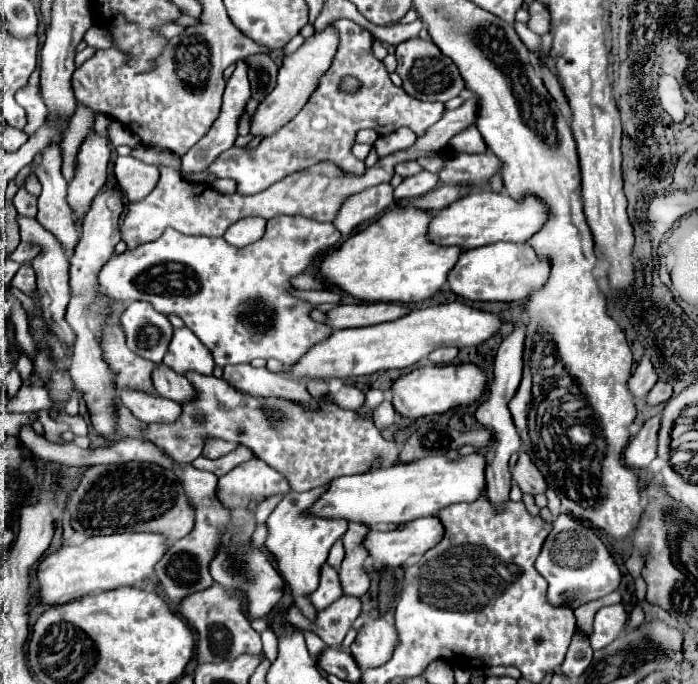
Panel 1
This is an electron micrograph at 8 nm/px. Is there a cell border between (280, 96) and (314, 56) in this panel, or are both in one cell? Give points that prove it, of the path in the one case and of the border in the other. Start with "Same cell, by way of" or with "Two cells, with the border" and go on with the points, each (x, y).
Same cell, by way of (292, 75)

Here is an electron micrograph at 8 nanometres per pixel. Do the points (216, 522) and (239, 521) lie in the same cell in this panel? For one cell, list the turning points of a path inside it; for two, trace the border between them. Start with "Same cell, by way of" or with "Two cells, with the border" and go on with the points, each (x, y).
Two cells, with the border (216, 550), (220, 545), (220, 538), (228, 525), (229, 519), (229, 510), (220, 504), (216, 495)

